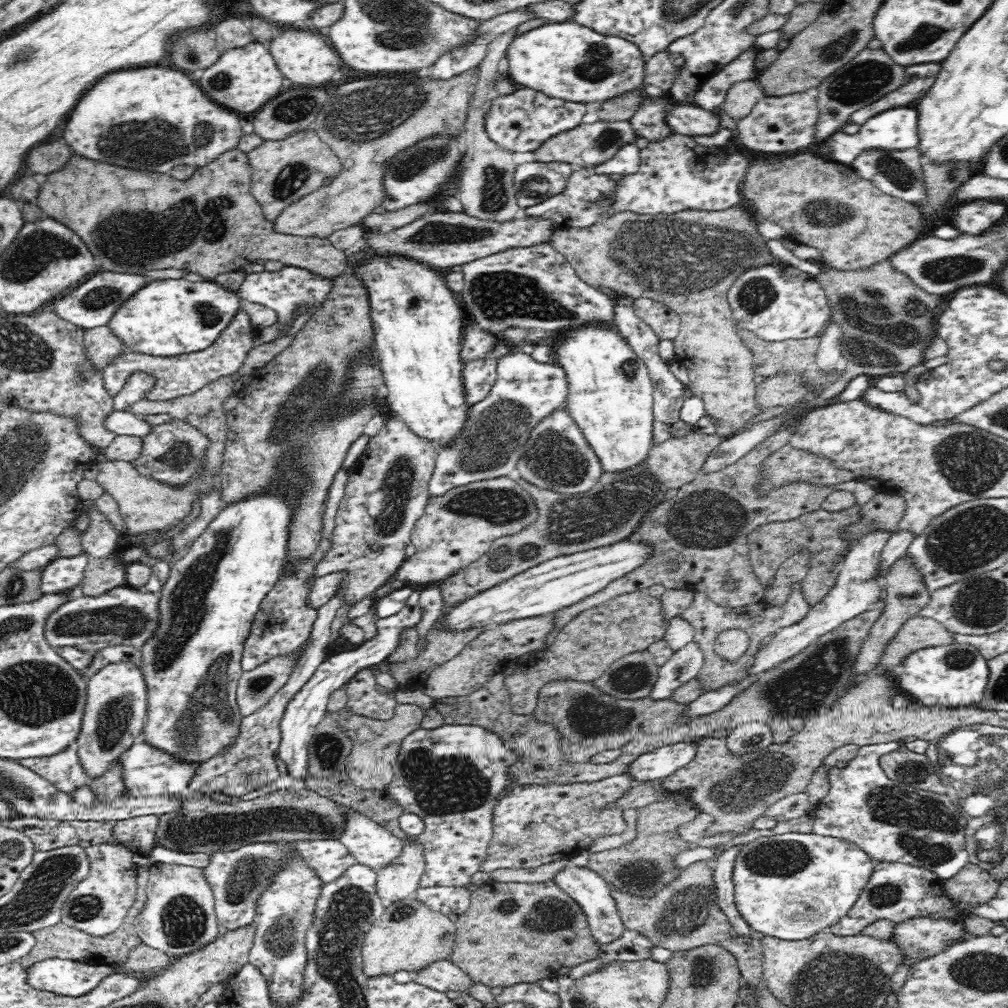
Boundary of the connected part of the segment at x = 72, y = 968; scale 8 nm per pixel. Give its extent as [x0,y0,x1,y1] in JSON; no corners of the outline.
[25,957,115,997]

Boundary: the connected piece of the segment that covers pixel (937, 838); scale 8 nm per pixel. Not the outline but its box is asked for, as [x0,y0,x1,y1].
[810,744,968,881]

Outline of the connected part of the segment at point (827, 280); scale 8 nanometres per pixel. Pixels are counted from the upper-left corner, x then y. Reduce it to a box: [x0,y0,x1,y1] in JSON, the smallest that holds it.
[815,260,954,382]

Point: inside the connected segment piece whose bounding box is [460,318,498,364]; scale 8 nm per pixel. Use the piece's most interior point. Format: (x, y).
(477, 343)

